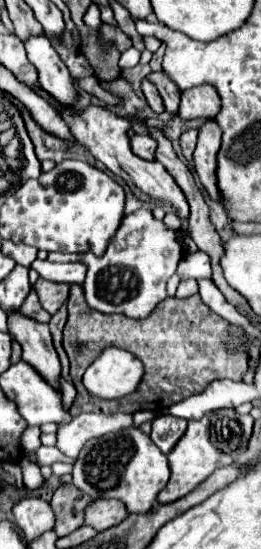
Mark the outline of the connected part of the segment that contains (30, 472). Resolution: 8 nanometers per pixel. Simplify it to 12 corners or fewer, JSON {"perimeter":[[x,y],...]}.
{"perimeter":[[27,456],[19,464],[23,468],[23,482],[29,490],[45,482],[39,466]]}

